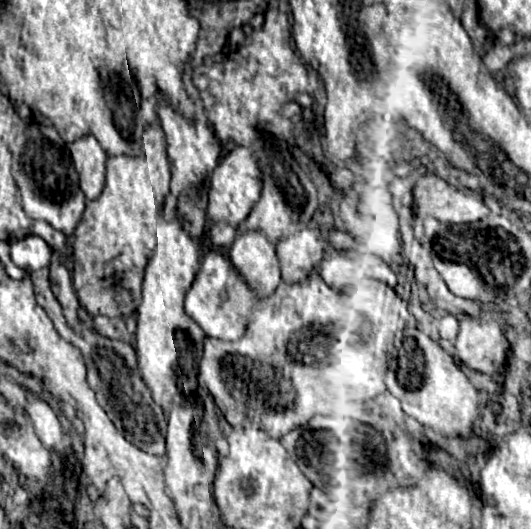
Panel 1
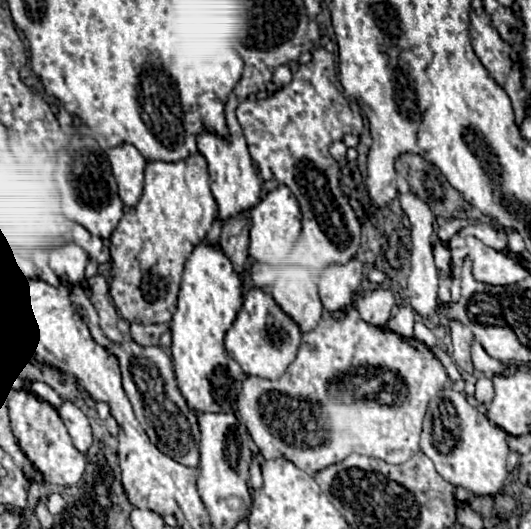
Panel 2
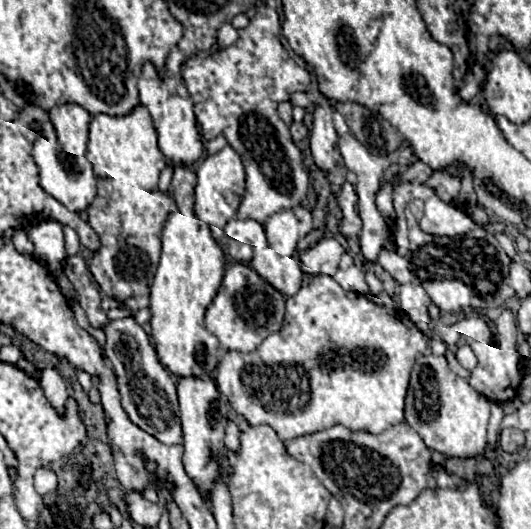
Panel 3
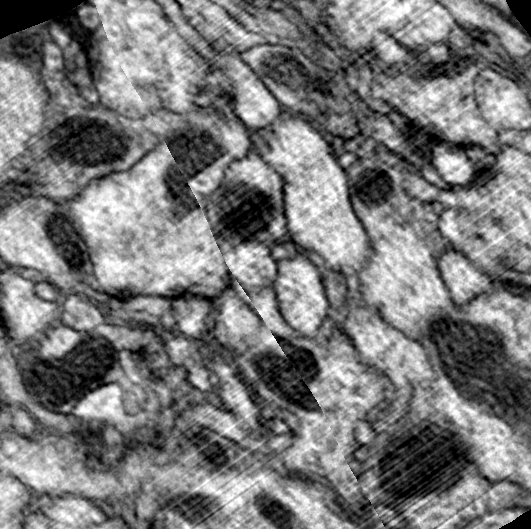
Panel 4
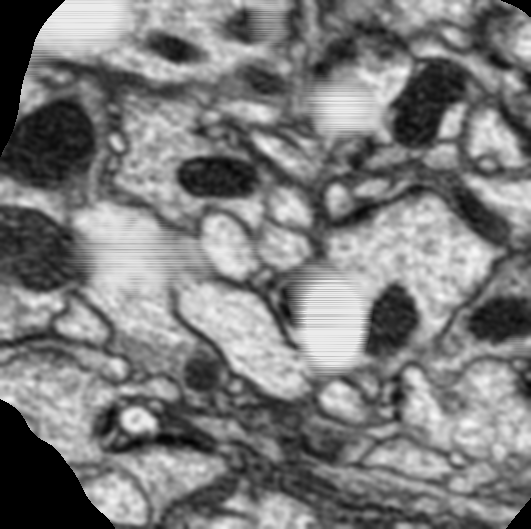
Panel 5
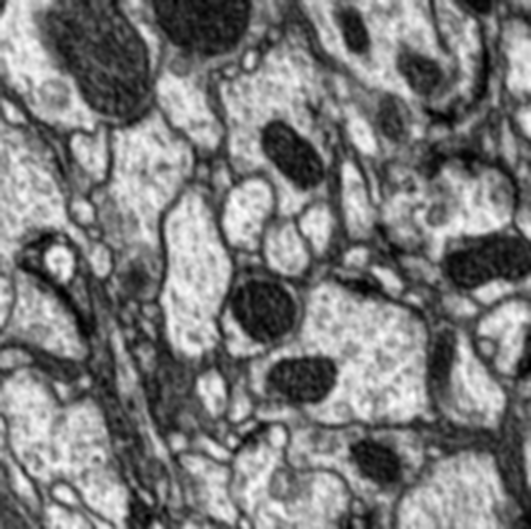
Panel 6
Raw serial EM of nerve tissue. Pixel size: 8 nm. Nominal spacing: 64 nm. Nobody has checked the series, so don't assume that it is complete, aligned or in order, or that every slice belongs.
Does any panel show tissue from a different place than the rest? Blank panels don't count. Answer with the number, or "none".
none

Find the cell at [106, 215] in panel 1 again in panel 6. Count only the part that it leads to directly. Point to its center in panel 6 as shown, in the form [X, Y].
[150, 161]

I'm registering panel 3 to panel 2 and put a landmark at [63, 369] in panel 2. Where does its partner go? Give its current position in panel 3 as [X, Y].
[43, 346]

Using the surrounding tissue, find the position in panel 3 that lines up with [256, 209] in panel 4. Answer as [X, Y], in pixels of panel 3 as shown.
[245, 300]

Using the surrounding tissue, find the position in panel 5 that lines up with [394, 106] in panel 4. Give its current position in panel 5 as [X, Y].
[214, 455]

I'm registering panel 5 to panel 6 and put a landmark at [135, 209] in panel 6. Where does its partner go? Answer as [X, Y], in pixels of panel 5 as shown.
[150, 328]

